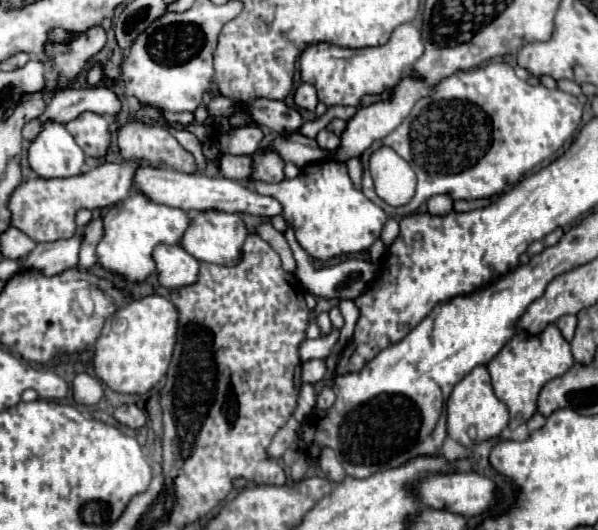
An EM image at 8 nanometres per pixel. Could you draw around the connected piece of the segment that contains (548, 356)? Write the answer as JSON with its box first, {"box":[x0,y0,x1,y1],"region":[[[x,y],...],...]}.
{"box":[488,324,574,428],"region":[[[548,324],[538,336],[526,334],[524,330],[516,332],[512,340],[508,340],[506,346],[488,362],[494,392],[510,408],[510,428],[528,422],[528,418],[536,412],[536,398],[542,386],[552,378],[568,372],[572,366],[574,358],[570,352],[570,344],[564,340],[556,324]]]}

